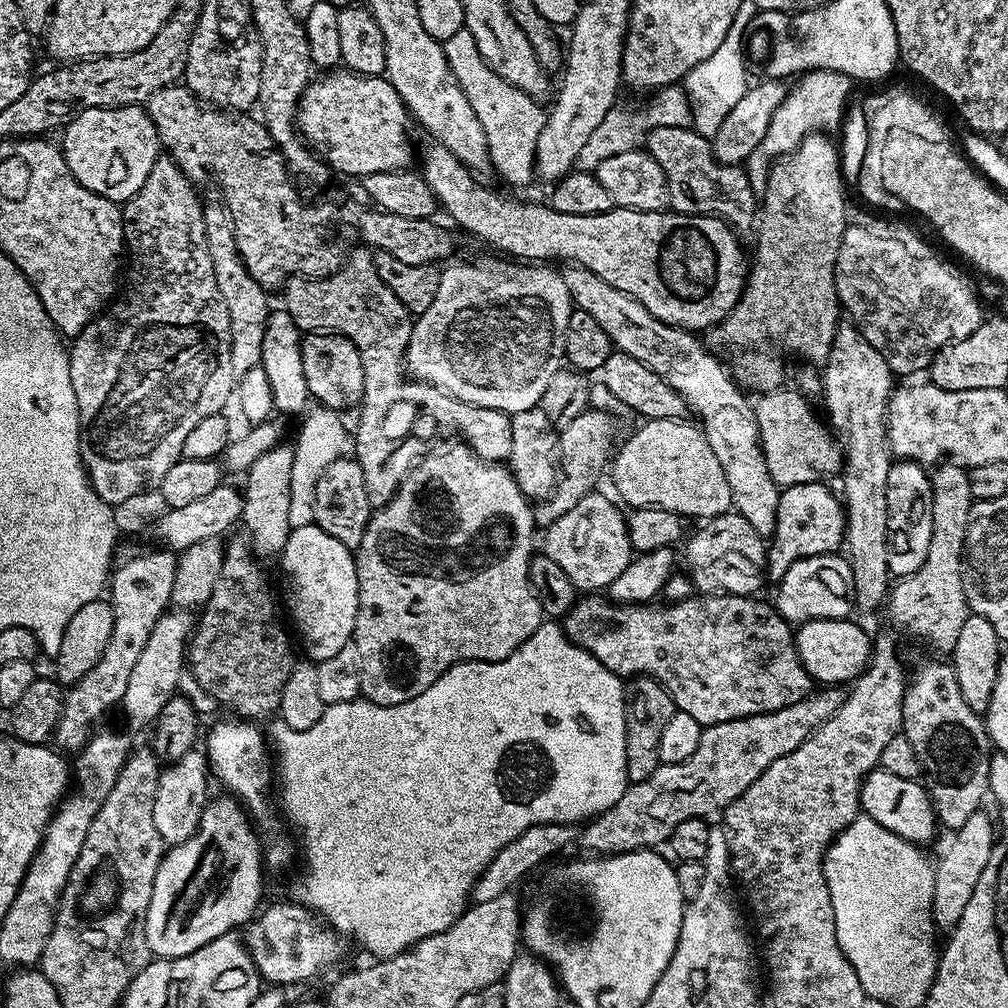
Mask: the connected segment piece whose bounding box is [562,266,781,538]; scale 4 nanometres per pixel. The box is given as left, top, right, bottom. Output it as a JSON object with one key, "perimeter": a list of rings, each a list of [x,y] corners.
{"perimeter":[[[579,266],[565,268],[568,269],[563,269],[562,275],[573,305],[586,310],[586,314],[590,314],[590,318],[594,318],[594,322],[606,330],[619,351],[630,354],[630,358],[638,358],[638,362],[650,366],[658,378],[678,390],[678,394],[688,403],[691,415],[697,416],[695,419],[706,442],[710,442],[710,450],[714,450],[714,458],[718,458],[726,474],[732,495],[732,508],[742,518],[746,518],[760,536],[771,537],[776,531],[781,489],[770,478],[770,470],[766,470],[753,401],[732,379],[725,365],[723,368],[716,361],[719,359],[701,341],[700,345],[692,337],[695,335],[691,331],[675,328],[672,324],[654,318],[646,306],[630,298],[630,294],[610,286],[610,282],[602,282],[598,274]]]}

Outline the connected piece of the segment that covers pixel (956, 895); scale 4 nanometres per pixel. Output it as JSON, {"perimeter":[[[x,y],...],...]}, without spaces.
{"perimeter":[[[981,810],[970,814],[966,826],[955,829],[952,841],[944,852],[944,857],[934,864],[934,890],[932,891],[932,922],[937,929],[955,928],[962,918],[962,910],[966,910],[966,902],[970,902],[970,894],[974,894],[974,886],[978,886],[978,878],[982,878],[982,870],[986,870],[986,862],[990,862],[992,848],[997,842],[998,832],[994,820]]]}

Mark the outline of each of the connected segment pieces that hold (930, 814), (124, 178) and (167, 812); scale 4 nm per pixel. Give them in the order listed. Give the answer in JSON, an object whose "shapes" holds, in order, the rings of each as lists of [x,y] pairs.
{"shapes":[[[[873,770],[865,776],[860,786],[860,806],[863,815],[881,824],[888,833],[901,836],[917,846],[925,846],[936,836],[938,821],[932,808],[932,797],[920,780],[897,778],[889,772]]],[[[138,104],[79,109],[67,121],[63,132],[62,151],[70,174],[74,174],[86,190],[94,190],[94,194],[102,194],[102,198],[119,205],[142,190],[150,166],[154,166],[156,157],[162,152],[154,122]]],[[[200,750],[182,754],[161,771],[158,794],[154,794],[154,826],[158,826],[158,834],[162,834],[165,845],[181,844],[196,833],[196,827],[210,799],[208,780],[210,765],[207,755]]]]}

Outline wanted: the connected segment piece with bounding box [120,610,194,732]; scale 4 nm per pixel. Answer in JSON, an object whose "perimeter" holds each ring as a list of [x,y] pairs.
{"perimeter":[[[169,610],[160,616],[151,631],[146,649],[142,650],[133,673],[130,674],[126,694],[123,695],[120,706],[127,716],[129,731],[148,729],[155,723],[155,718],[162,706],[174,696],[177,684],[186,668],[187,642],[194,630],[193,615],[186,610]]]}

